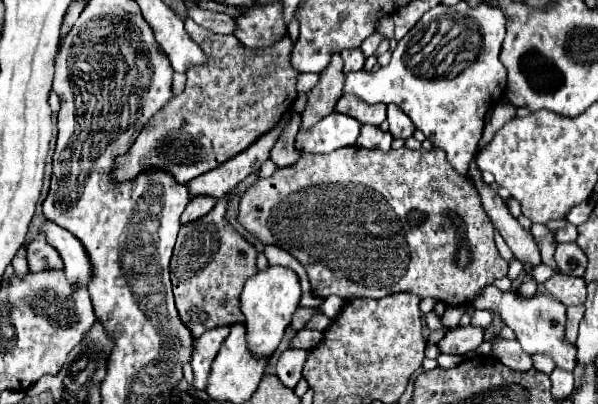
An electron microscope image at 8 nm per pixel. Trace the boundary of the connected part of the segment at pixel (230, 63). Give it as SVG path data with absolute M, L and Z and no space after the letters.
M193 19L185 21L185 29L205 53L211 53L209 61L189 69L185 91L175 95L145 125L145 133L137 137L133 149L121 161L121 173L117 173L115 181L133 177L145 167L165 167L177 181L189 183L247 149L257 137L277 125L279 117L297 99L299 71L291 65L293 41L289 33L269 47L249 49L235 35L213 33Z

